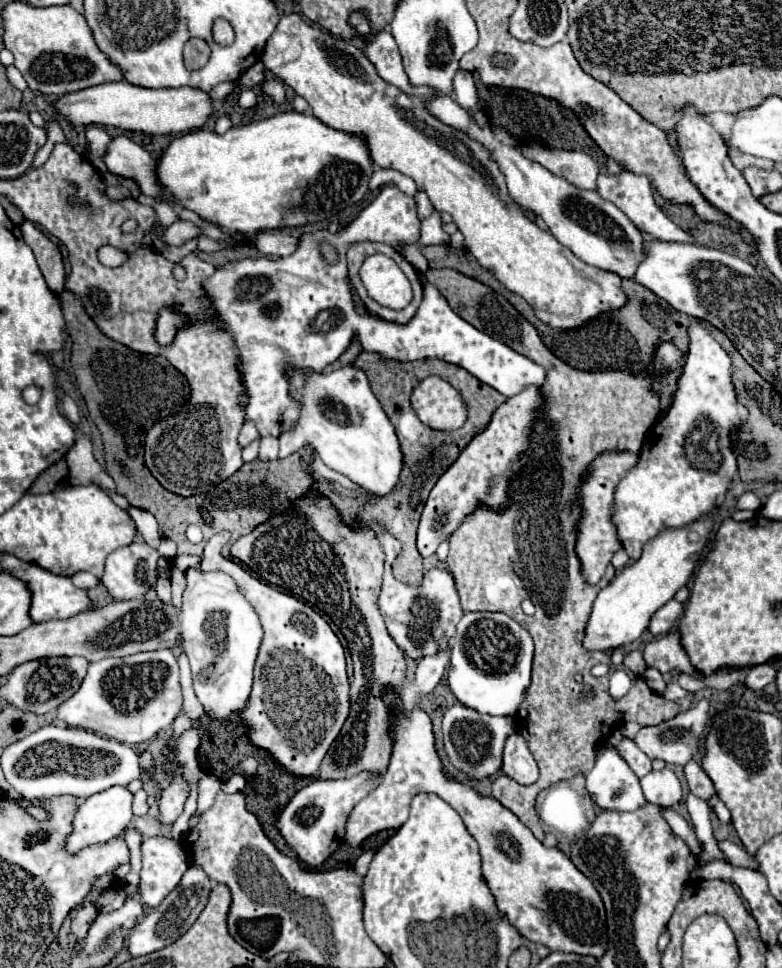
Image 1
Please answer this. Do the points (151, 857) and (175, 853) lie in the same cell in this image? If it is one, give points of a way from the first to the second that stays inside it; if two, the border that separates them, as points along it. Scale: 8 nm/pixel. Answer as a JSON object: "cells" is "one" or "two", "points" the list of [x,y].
{"cells":"one","points":[[151,858]]}

